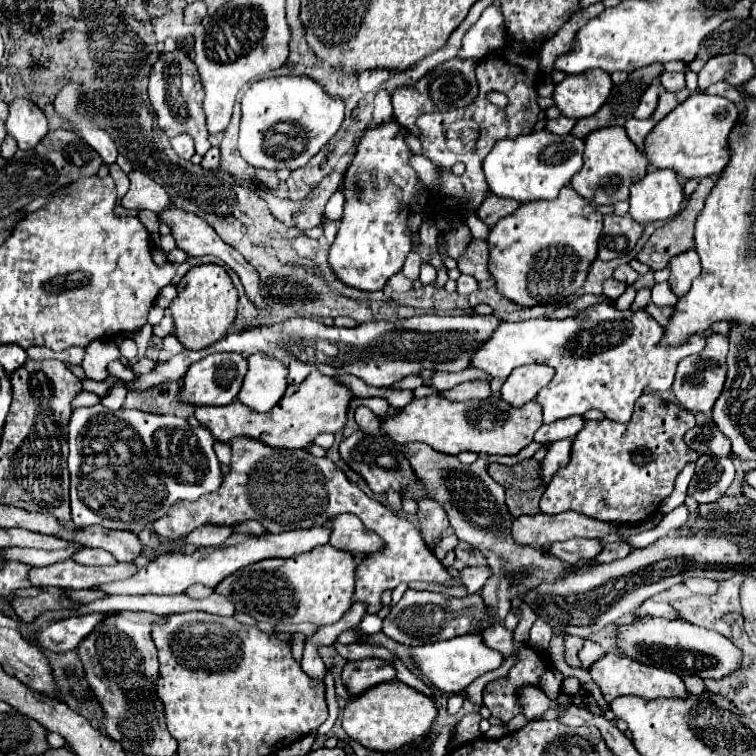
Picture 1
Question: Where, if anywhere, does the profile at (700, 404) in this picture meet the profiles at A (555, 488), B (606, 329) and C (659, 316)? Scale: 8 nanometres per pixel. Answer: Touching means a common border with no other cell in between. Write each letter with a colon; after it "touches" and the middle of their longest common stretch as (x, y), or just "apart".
A: touches (684, 408)
B: touches (683, 358)
C: apart

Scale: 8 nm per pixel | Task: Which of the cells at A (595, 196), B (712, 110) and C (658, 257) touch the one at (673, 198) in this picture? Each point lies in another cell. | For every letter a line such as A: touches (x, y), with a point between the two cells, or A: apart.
A: touches (634, 182)
B: touches (670, 169)
C: touches (679, 211)

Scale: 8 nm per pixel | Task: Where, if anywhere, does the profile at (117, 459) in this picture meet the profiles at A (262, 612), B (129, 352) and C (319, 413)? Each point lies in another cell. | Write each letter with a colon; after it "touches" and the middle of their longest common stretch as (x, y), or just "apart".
A: apart
B: apart
C: touches (209, 430)

